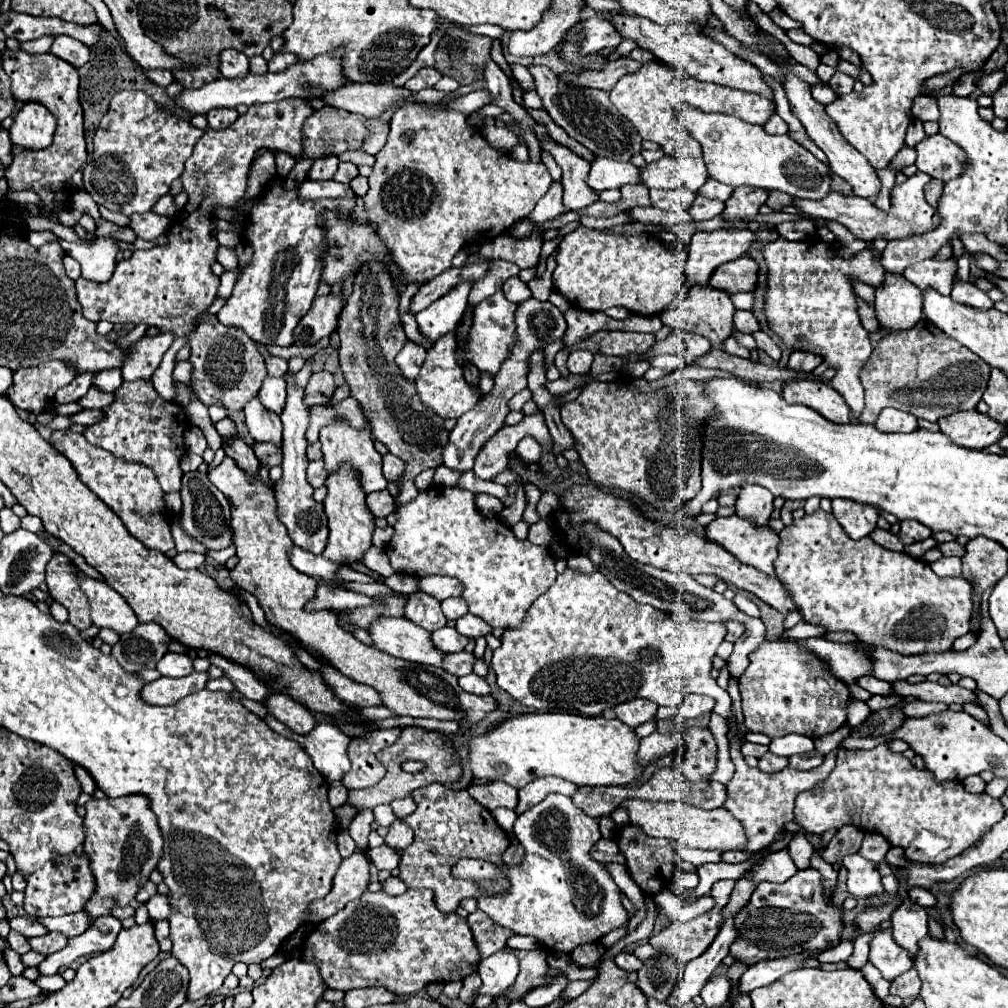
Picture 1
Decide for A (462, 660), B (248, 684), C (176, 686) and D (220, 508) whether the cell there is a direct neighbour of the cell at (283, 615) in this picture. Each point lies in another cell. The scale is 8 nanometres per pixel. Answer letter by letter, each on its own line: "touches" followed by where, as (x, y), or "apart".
A: touches (448, 672)
B: apart
C: apart
D: touches (227, 500)

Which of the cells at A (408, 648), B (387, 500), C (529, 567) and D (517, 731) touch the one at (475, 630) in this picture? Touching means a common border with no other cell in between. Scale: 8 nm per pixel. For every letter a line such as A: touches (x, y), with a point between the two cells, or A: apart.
A: apart
B: apart
C: touches (481, 618)
D: apart

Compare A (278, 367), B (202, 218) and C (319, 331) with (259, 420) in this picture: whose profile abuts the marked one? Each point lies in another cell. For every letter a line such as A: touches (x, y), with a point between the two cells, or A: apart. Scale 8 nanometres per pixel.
A: apart
B: touches (248, 402)
C: apart

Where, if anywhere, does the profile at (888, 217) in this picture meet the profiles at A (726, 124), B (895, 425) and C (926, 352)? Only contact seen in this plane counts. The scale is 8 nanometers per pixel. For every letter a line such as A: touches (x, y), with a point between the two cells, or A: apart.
A: touches (812, 199)
B: apart
C: apart

